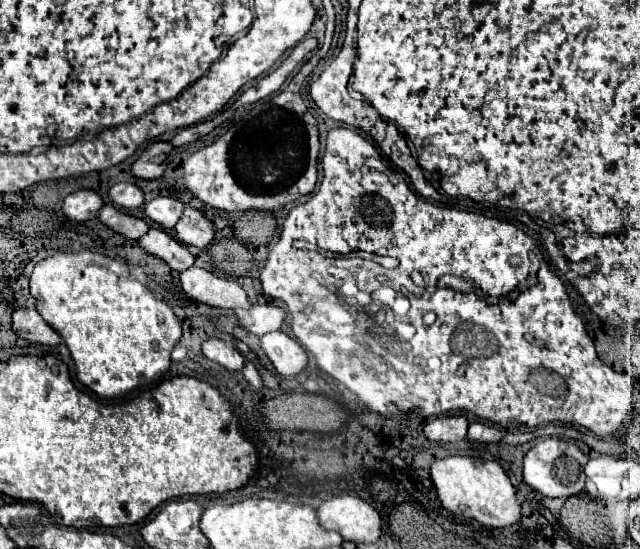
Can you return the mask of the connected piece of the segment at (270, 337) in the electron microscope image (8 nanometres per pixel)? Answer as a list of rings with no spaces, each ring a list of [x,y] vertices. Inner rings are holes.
[[[283,331],[263,335],[261,337],[261,349],[265,351],[267,359],[273,363],[277,373],[283,377],[297,375],[307,365],[305,349]]]

